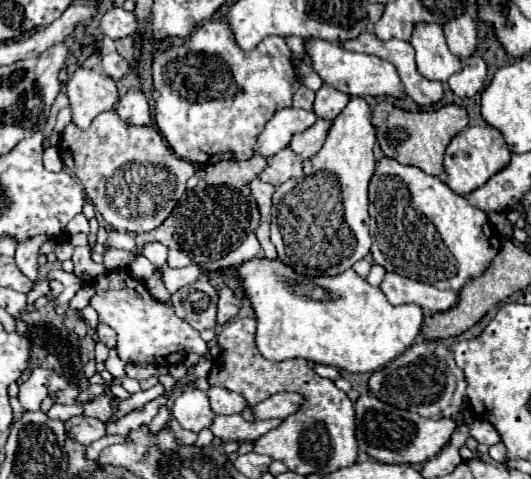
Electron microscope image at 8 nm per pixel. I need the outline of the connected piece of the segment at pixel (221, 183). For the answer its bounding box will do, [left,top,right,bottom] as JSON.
[104,155,266,271]

